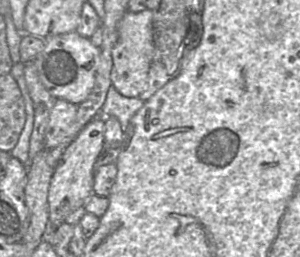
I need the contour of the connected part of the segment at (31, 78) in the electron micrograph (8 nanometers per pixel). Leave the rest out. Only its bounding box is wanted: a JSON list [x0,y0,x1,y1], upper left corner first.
[24,60,57,163]

